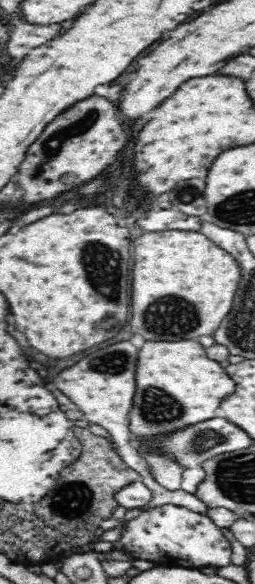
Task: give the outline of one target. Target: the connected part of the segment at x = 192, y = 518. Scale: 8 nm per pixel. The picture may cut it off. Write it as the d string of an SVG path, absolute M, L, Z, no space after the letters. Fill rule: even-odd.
M167 504L148 509L125 525L119 539L124 551L135 559L156 561L163 567L220 568L231 565L232 543L206 514Z

